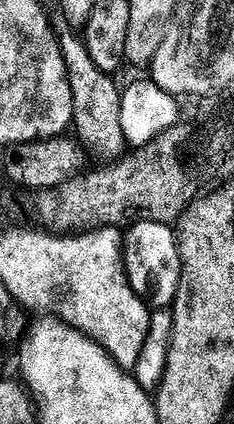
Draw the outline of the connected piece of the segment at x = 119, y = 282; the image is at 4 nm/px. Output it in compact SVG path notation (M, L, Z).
M117 227L95 229L91 233L66 236L65 241L69 249L77 249L73 257L85 261L85 297L69 309L65 324L102 345L120 369L133 370L139 363L139 351L143 351L143 343L149 334L151 309L137 296L125 273L122 230Z

